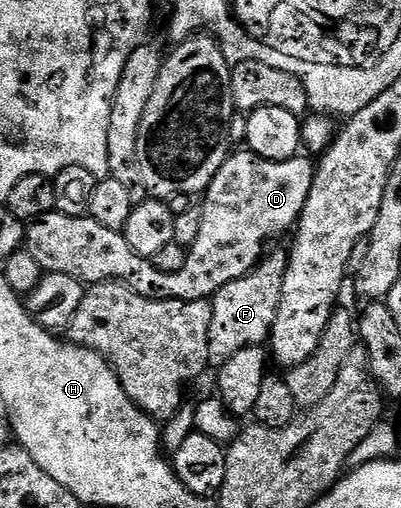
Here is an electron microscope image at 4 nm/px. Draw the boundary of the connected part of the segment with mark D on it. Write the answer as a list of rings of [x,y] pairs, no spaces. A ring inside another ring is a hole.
[[[246,149],[228,154],[206,189],[208,196],[219,195],[219,211],[203,211],[201,233],[178,273],[161,273],[150,259],[129,249],[122,233],[105,229],[93,218],[69,217],[57,210],[26,228],[25,250],[33,253],[44,272],[72,275],[84,285],[114,281],[150,299],[210,300],[229,281],[237,281],[259,266],[270,239],[281,238],[298,224],[305,201],[309,201],[309,189],[313,189],[316,168],[312,160],[303,158],[269,161]]]

